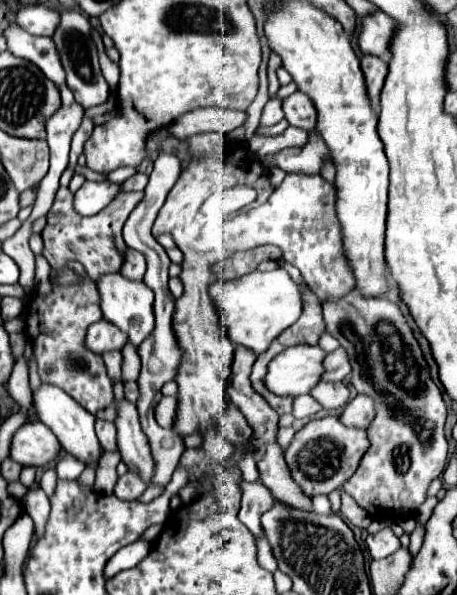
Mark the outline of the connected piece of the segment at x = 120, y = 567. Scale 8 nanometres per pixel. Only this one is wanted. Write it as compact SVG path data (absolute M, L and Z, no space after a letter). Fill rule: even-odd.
M138 539L126 547L122 547L120 551L116 551L116 555L106 563L106 569L104 569L104 575L110 579L114 577L116 573L124 571L124 569L130 569L134 565L138 565L150 551L150 541L146 539Z

